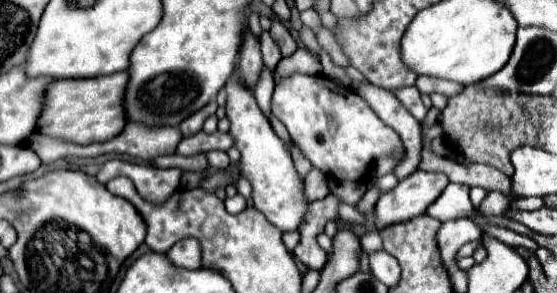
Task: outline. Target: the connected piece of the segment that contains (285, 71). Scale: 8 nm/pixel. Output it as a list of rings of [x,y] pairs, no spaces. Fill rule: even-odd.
[[[300,47],[294,55],[284,57],[276,67],[276,79],[292,75],[292,73],[306,73],[306,75],[320,75],[322,65],[314,53],[310,53],[306,47]]]

